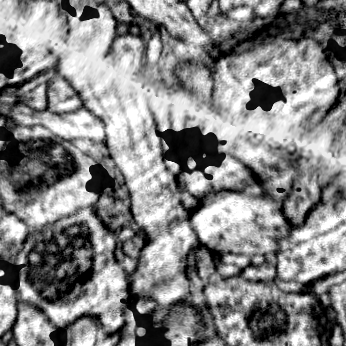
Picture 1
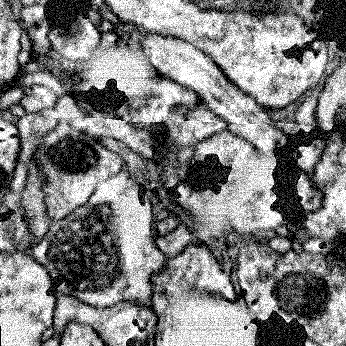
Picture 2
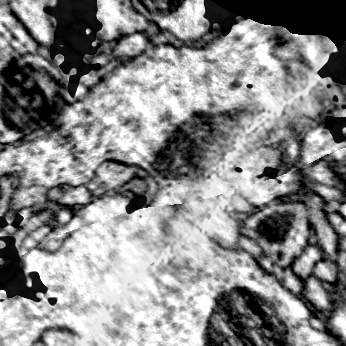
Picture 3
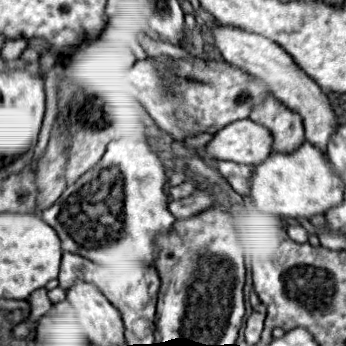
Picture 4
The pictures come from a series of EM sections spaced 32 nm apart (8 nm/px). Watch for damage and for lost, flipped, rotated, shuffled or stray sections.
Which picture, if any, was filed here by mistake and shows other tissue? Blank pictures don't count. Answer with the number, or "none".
3

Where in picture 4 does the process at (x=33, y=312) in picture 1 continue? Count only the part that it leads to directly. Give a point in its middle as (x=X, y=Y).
(x=100, y=323)

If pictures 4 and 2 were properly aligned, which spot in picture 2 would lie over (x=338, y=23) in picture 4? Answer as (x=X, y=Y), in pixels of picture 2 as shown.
(x=261, y=27)

